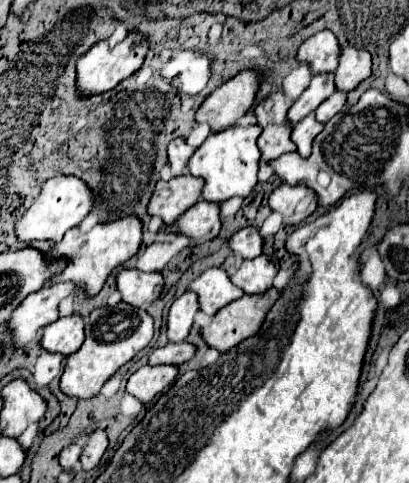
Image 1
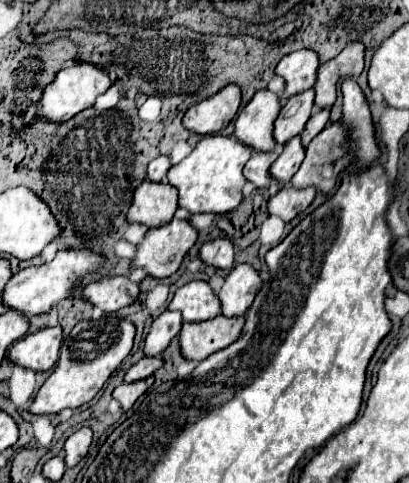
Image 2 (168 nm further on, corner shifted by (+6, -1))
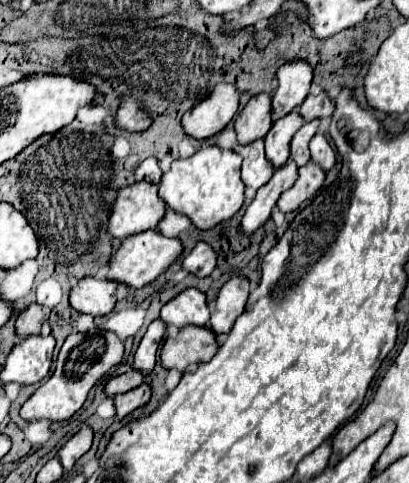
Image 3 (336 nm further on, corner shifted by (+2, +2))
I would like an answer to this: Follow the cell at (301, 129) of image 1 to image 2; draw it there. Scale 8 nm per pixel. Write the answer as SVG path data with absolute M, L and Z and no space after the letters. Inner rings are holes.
M300 135L292 137L280 151L280 157L274 161L270 175L276 177L280 183L288 183L288 179L298 171L298 167L302 165L306 155L306 149L302 145Z

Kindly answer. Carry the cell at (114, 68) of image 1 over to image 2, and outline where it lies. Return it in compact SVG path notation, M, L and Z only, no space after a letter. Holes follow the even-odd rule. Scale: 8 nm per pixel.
M78 61L74 67L62 69L56 75L54 83L50 83L46 87L46 91L44 91L38 107L30 107L26 111L26 117L24 119L14 119L12 123L14 123L16 131L20 131L20 127L26 125L26 123L30 123L30 119L34 119L34 117L42 117L42 119L50 119L50 121L66 121L66 119L72 119L76 113L92 107L94 101L96 101L96 97L102 95L110 85L112 85L112 81L110 81L108 73L102 67L98 67L94 63Z

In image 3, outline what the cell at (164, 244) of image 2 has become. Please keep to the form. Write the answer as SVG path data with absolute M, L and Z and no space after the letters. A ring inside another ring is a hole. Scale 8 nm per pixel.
M154 230L128 236L126 240L122 240L122 246L110 256L106 280L114 280L130 288L142 288L150 284L154 278L158 278L180 256L180 252L182 252L182 242L178 238L166 238Z

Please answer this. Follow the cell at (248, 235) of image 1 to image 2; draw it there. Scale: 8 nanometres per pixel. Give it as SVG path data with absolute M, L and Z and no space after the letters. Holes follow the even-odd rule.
M214 239L210 243L204 243L200 249L200 257L204 263L216 267L216 269L232 269L236 249L230 239Z

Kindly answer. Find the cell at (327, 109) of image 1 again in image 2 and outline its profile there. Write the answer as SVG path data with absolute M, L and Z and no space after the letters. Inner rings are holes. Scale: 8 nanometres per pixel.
M320 109L318 113L314 113L308 123L306 123L306 129L302 131L302 141L304 141L304 147L324 129L324 125L330 121L330 109Z

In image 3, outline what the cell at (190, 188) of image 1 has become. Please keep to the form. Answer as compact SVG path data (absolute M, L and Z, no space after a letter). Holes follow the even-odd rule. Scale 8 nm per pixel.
M132 184L118 190L110 222L106 226L112 238L124 240L126 236L152 230L162 220L166 204L152 184Z

